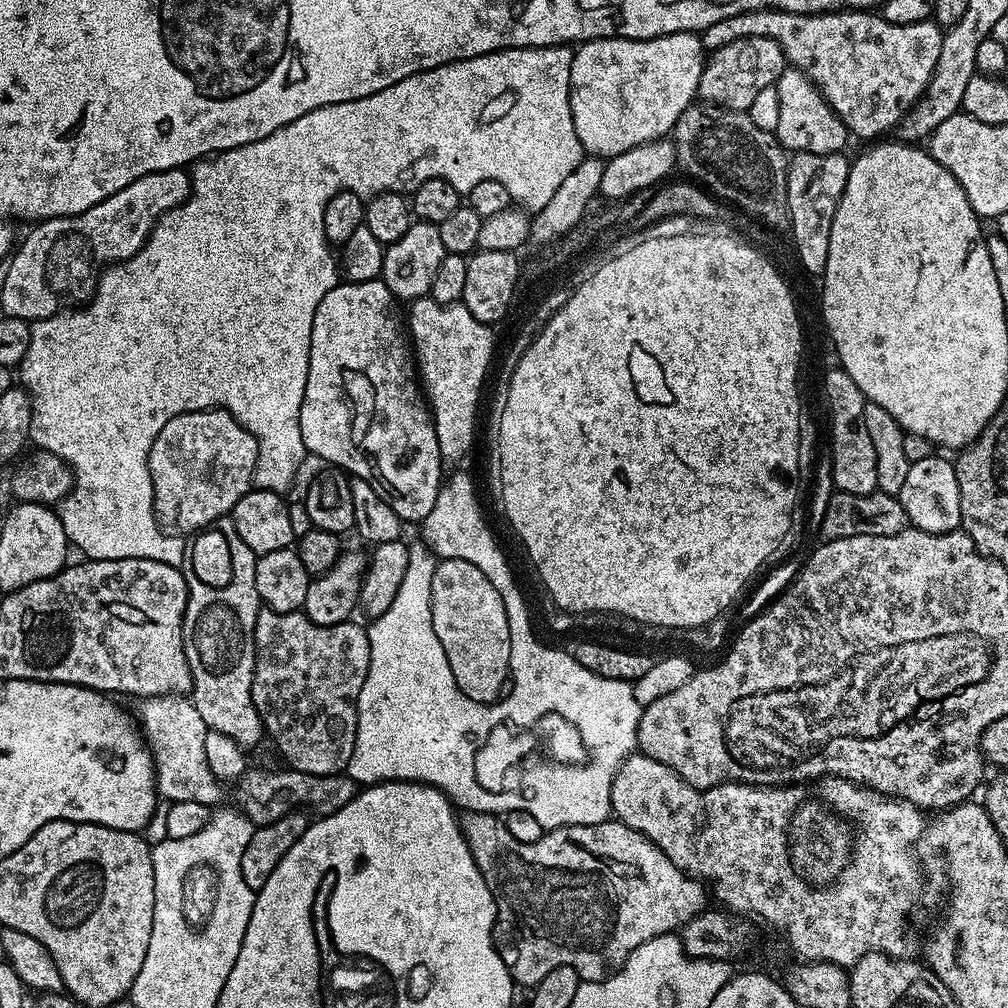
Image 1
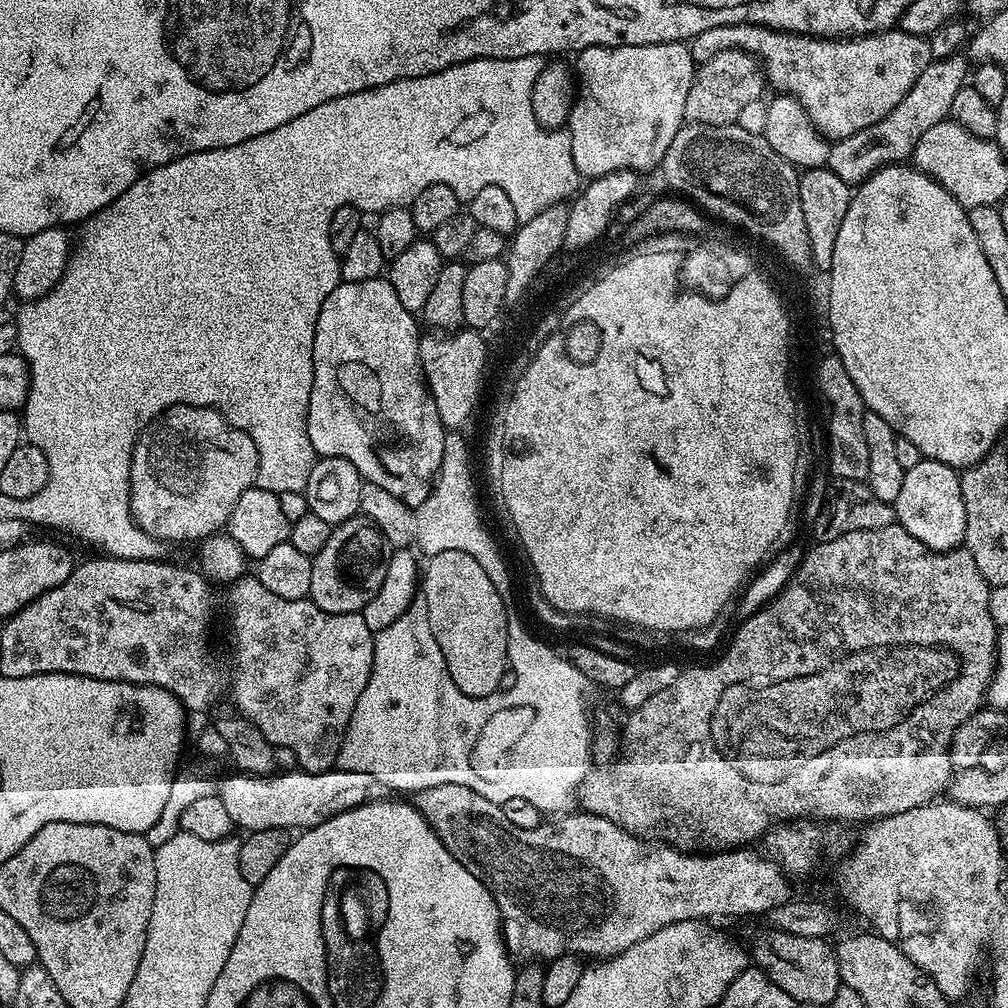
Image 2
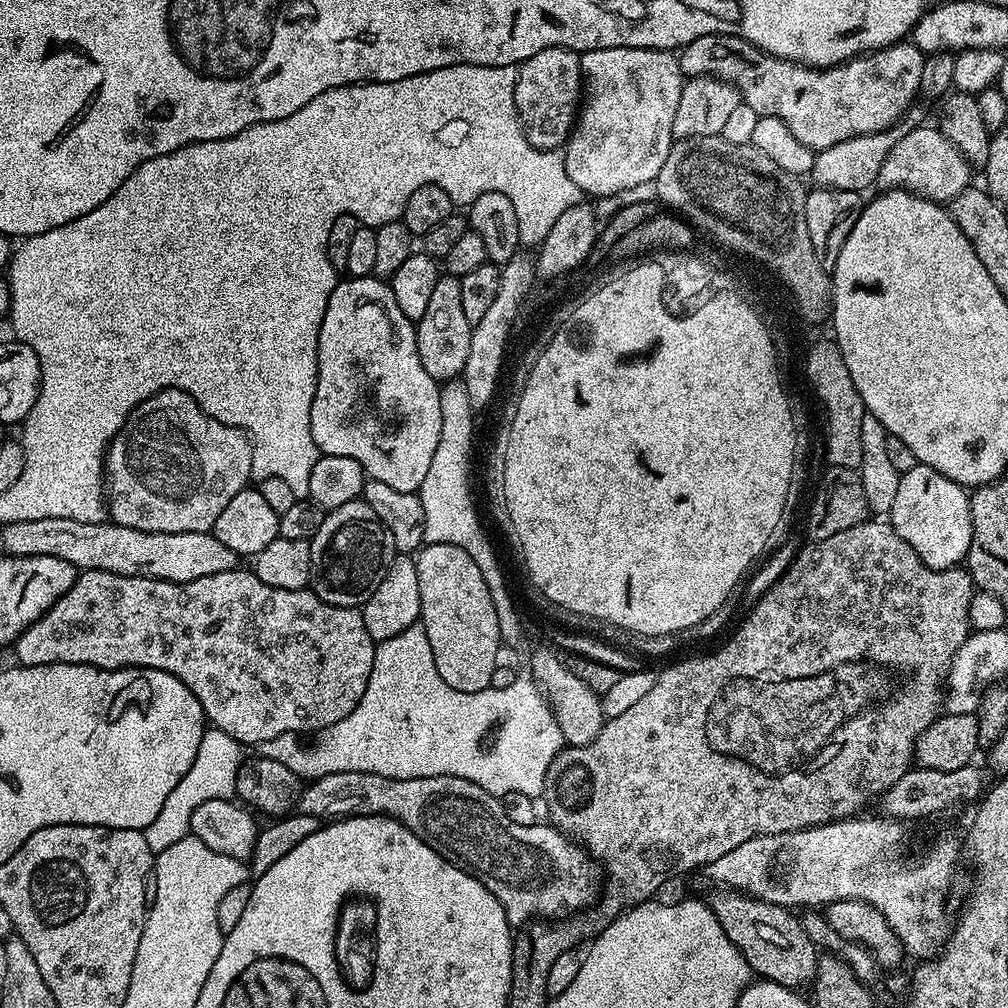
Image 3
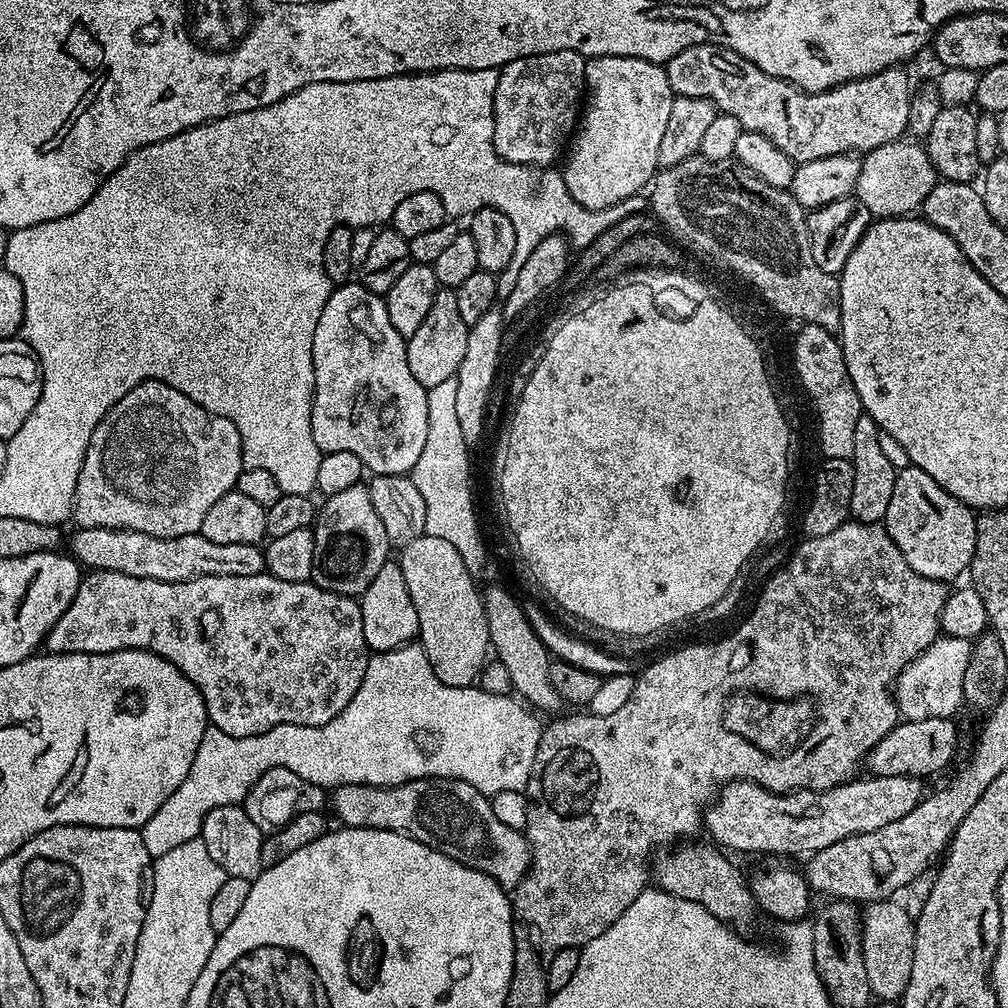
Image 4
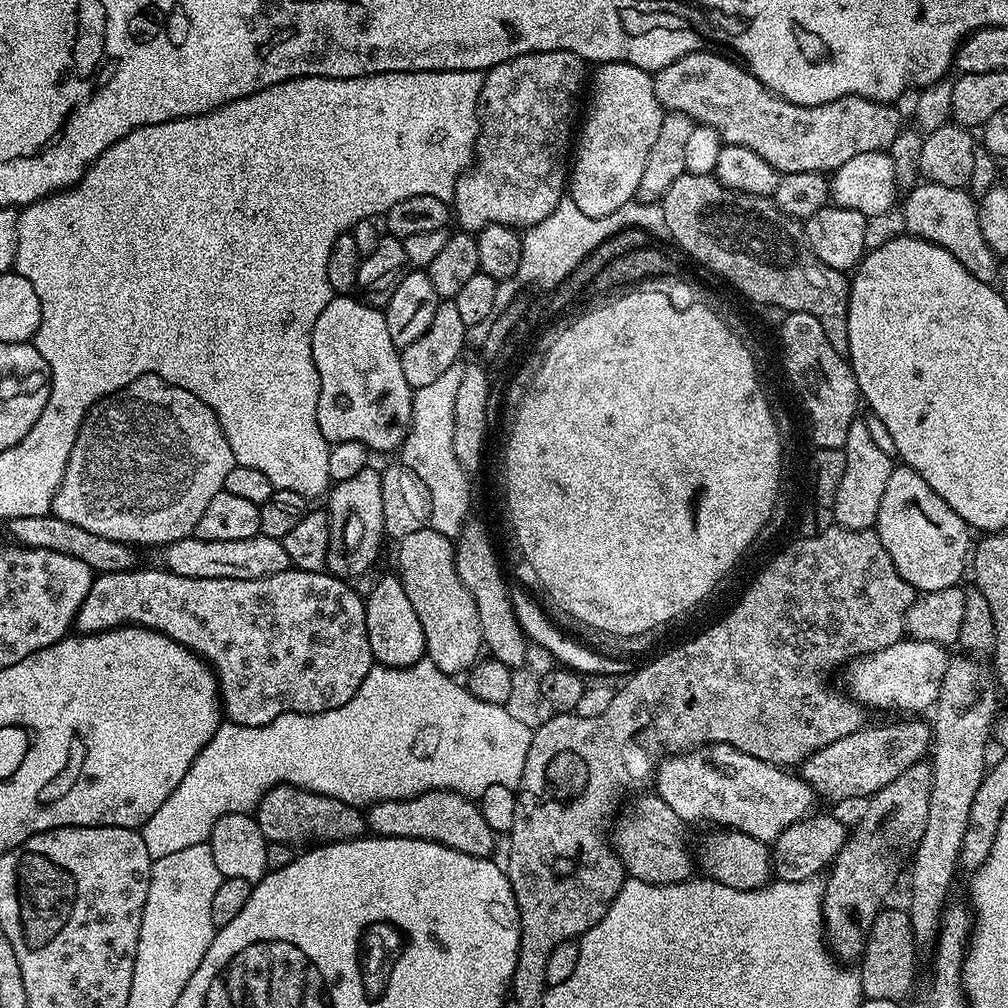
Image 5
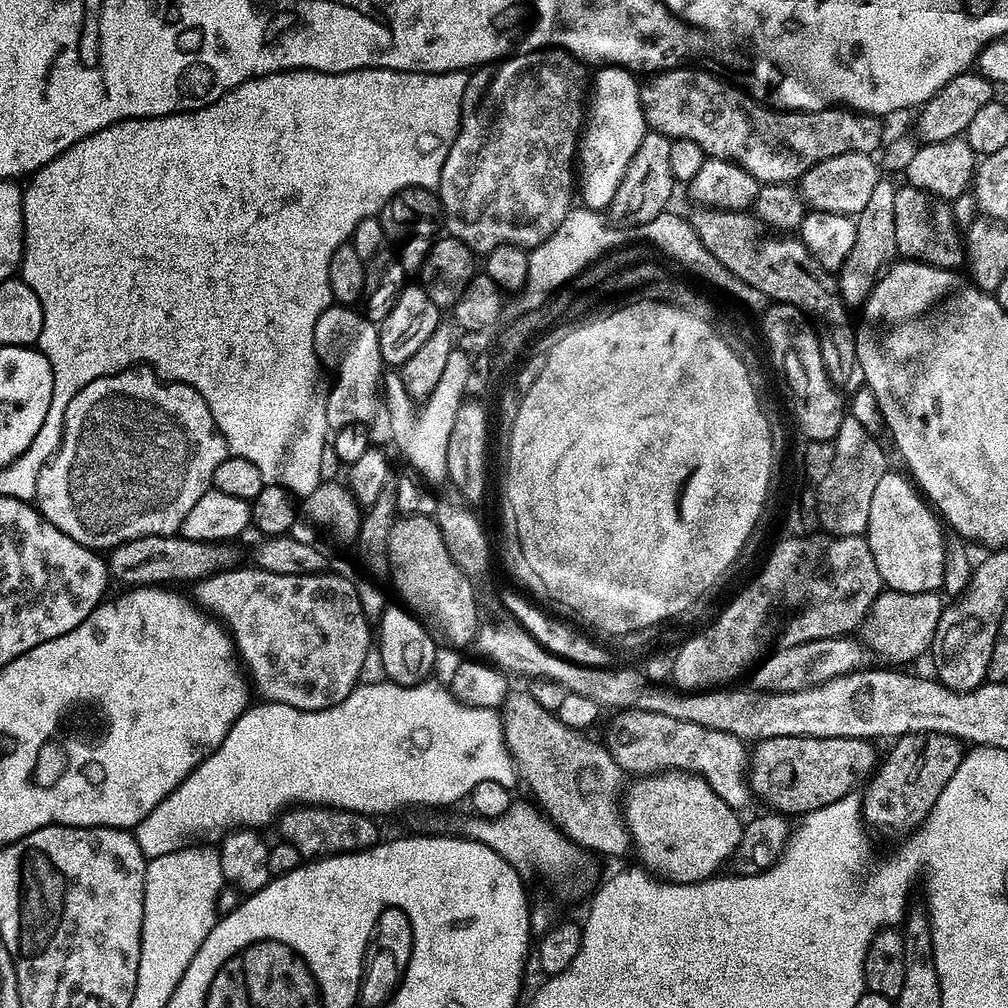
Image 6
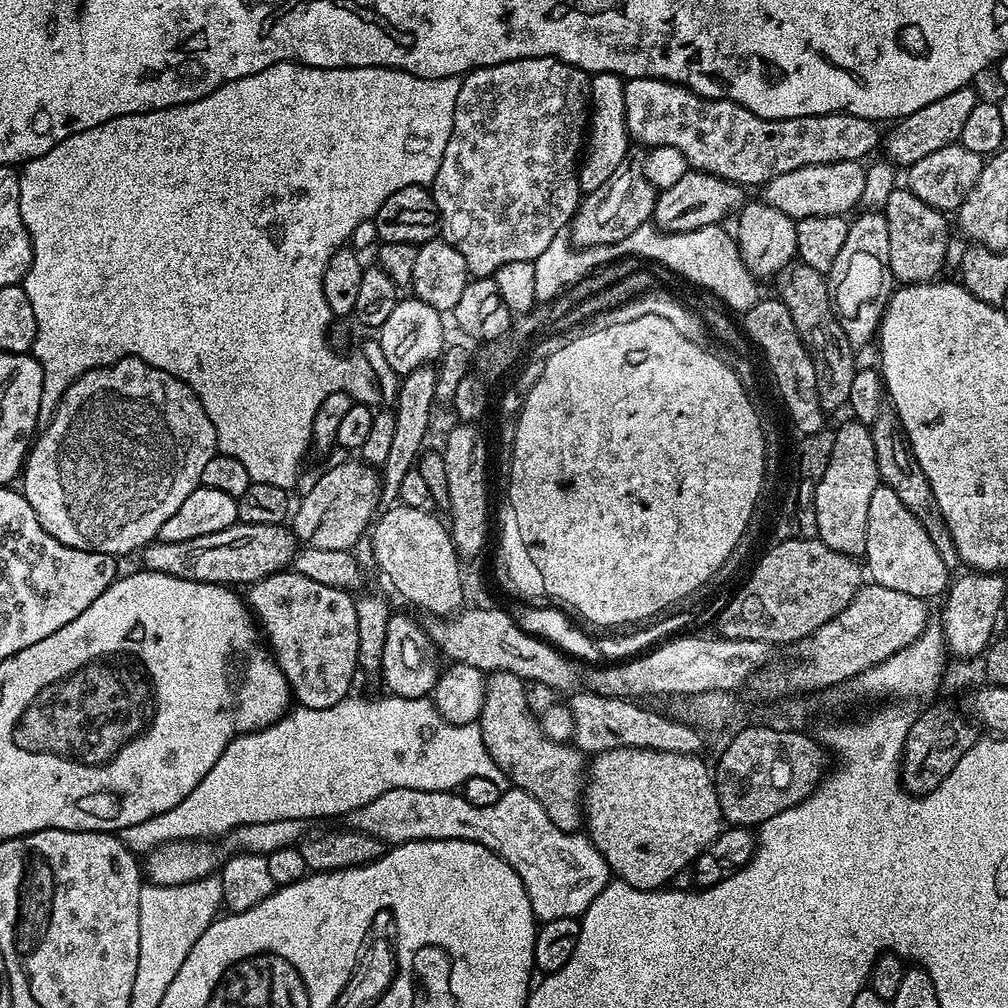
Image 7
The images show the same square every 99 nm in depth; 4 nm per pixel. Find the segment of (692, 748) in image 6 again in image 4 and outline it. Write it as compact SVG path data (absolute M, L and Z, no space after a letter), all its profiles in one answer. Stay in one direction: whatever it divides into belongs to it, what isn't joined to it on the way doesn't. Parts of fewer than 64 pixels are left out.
M872 774L869 777L869 780L853 778L824 792L772 792L752 780L731 780L719 789L718 795L707 805L703 827L724 850L733 848L736 852L777 852L780 856L800 856L803 852L820 852L854 834L882 830L882 826L890 826L890 822L906 818L906 814L910 814L910 810L914 810L914 806L918 806L926 795L926 789L920 785L923 783L914 776Z

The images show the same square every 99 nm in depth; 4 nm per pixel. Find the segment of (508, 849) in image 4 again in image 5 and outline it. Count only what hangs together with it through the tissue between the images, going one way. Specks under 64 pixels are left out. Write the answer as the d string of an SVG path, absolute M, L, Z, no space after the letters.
M430 788L427 792L405 800L380 800L367 809L366 819L368 832L373 836L401 836L411 840L429 840L471 856L491 857L498 840L490 822L482 818L479 803L473 797L452 792L449 788Z

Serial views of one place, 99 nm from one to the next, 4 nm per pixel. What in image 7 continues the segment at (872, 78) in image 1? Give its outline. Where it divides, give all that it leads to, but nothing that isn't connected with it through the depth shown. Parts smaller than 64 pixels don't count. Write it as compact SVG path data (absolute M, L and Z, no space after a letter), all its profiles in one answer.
M653 76L628 80L624 86L624 115L628 117L628 134L633 141L648 144L649 149L662 146L674 146L674 150L682 150L689 165L695 171L714 174L723 180L729 180L741 186L757 184L763 186L769 180L778 178L780 174L790 174L792 170L819 164L833 164L847 160L863 161L864 156L871 154L882 144L882 132L875 123L866 118L851 116L845 112L831 112L821 116L803 116L802 118L786 118L771 120L761 118L742 105L729 100L711 100L699 96L681 84L669 80L655 80Z

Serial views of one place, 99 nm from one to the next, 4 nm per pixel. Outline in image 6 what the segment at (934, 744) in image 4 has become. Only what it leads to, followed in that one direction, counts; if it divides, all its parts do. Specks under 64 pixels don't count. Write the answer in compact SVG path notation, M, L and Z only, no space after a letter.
M783 736L761 740L750 752L750 788L755 795L757 792L772 807L769 809L780 814L787 814L789 817L800 818L805 812L822 810L823 807L853 795L857 791L856 783L864 779L867 781L877 771L876 748L877 745L873 741L858 738Z

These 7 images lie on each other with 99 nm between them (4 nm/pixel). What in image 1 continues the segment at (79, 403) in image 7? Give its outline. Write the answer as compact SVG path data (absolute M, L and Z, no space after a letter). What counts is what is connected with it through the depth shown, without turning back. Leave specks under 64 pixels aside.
M207 408L201 412L187 412L186 414L178 414L178 418L170 418L170 422L166 422L166 426L162 426L162 434L158 434L158 438L154 438L154 446L148 455L148 469L152 479L152 506L156 510L156 519L160 521L165 529L175 530L180 534L189 534L188 532L196 534L209 526L215 525L216 521L225 519L231 513L232 507L246 493L253 491L257 462L258 442L236 420L235 416L231 416L223 408Z

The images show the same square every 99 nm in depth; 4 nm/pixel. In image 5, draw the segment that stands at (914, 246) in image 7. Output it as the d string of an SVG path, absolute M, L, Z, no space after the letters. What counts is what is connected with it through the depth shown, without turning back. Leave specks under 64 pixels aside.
M920 182L907 189L904 200L904 228L909 236L934 242L942 250L950 250L974 278L995 285L998 280L998 257L986 246L982 238L982 226L978 226L977 201L971 192L954 186L942 186L931 182Z

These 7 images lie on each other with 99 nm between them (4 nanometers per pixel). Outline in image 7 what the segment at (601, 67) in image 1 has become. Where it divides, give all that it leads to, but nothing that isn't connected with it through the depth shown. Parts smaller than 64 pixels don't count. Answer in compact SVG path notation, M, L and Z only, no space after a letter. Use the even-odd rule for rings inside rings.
M597 72L591 77L591 81L590 143L586 148L586 159L578 168L580 190L584 194L596 191L599 193L612 177L621 171L622 165L625 163L625 161L623 162L624 155L628 152L628 144L630 145L628 117L624 115L625 81L609 72ZM591 140L592 145L590 145ZM587 156L588 161L586 161Z

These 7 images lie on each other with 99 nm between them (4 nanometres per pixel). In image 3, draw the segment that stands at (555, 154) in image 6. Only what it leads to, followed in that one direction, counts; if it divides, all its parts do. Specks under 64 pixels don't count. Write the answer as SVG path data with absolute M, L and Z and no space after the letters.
M547 48L534 58L519 65L514 86L514 102L518 110L518 118L524 127L530 146L538 150L560 150L568 143L576 122L578 109L582 104L582 73L580 70L581 53L571 52L569 48Z

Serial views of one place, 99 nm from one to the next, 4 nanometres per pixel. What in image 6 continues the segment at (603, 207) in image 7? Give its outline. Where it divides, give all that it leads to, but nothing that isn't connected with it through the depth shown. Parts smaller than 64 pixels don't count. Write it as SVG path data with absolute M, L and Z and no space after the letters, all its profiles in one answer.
M649 130L642 138L642 146L638 146L638 154L634 154L622 180L622 186L618 188L618 194L610 205L610 212L613 212L611 215L617 221L628 226L645 224L658 218L658 214L662 214L671 205L668 203L672 200L672 191L678 188L670 166L671 150L672 141L660 132Z

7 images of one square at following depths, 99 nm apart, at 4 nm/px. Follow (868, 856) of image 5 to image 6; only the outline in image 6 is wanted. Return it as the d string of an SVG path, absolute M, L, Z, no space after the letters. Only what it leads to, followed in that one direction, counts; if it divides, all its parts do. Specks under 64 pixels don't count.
M937 732L902 736L893 744L886 764L879 767L871 779L872 786L862 794L862 815L869 829L908 834L932 813L946 782L954 778L954 770L963 762L966 748L955 736Z

